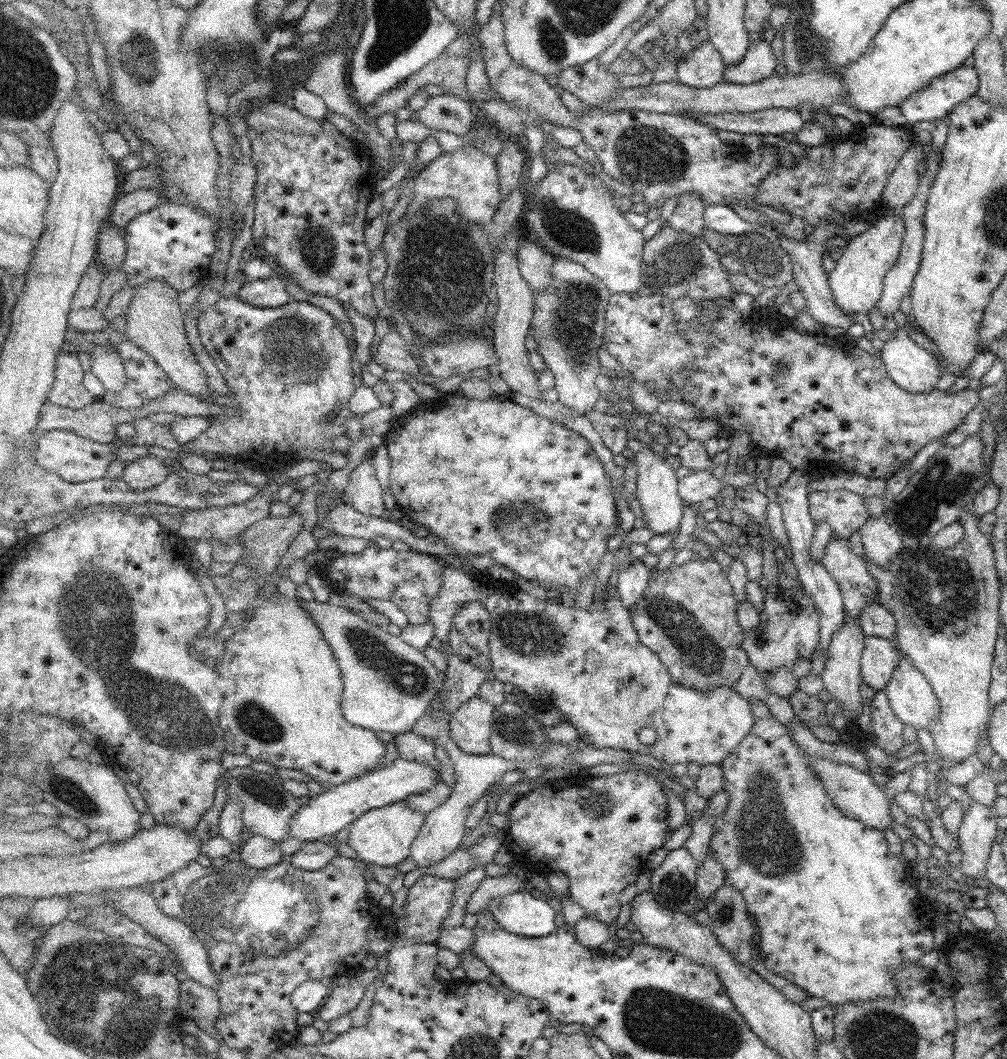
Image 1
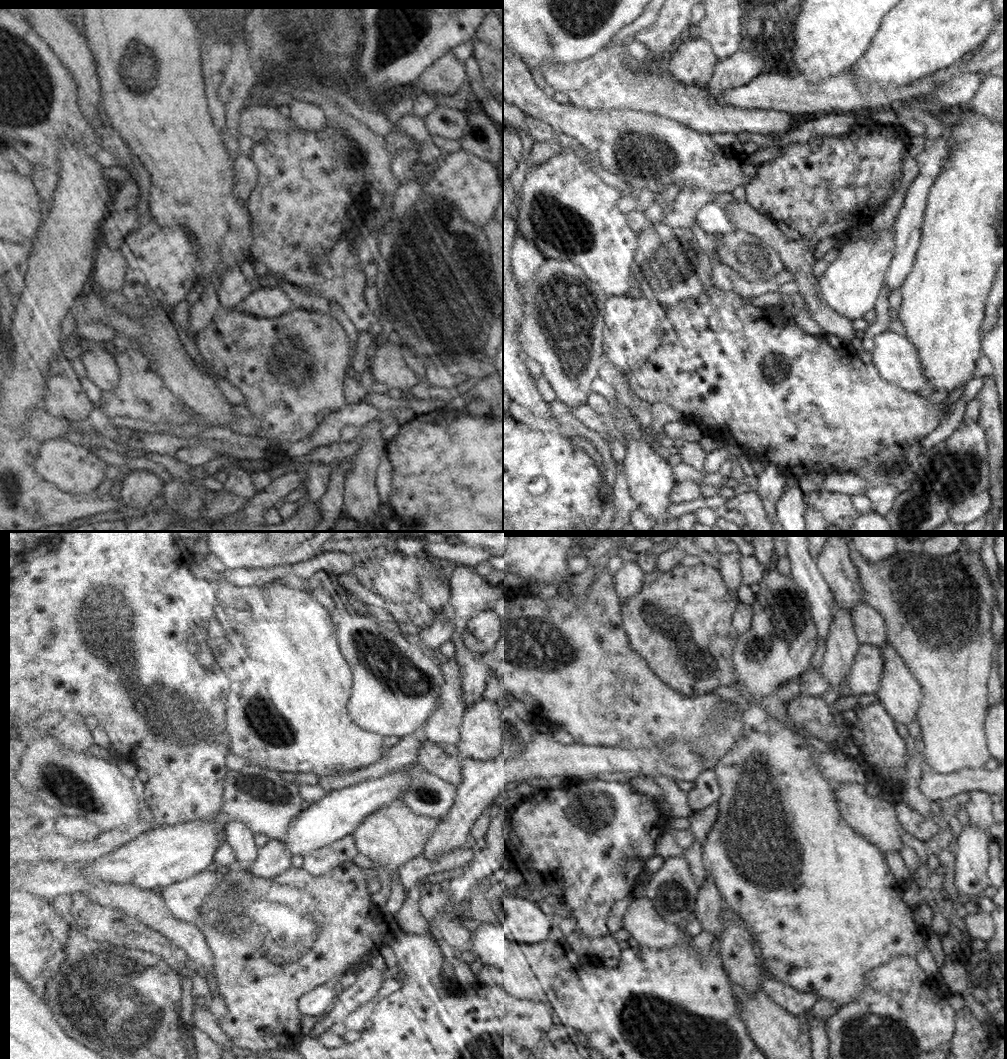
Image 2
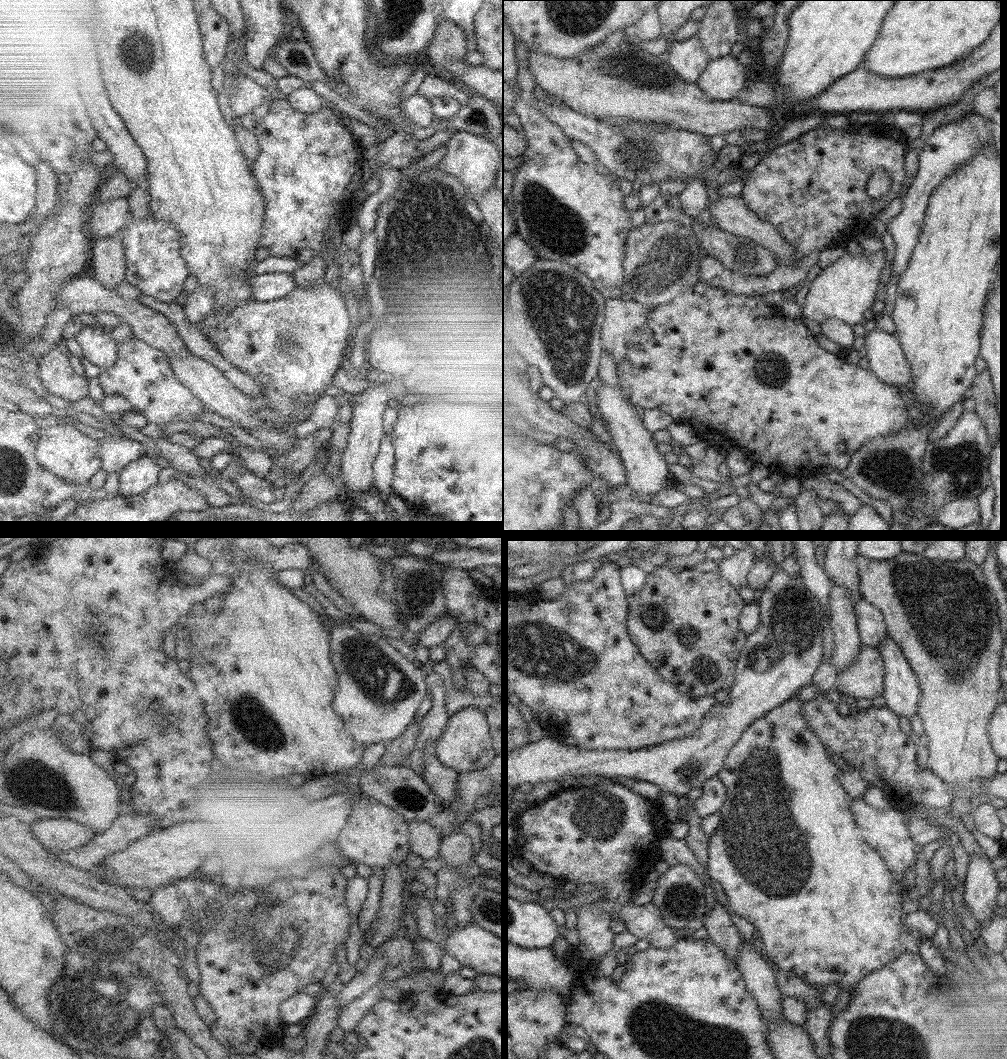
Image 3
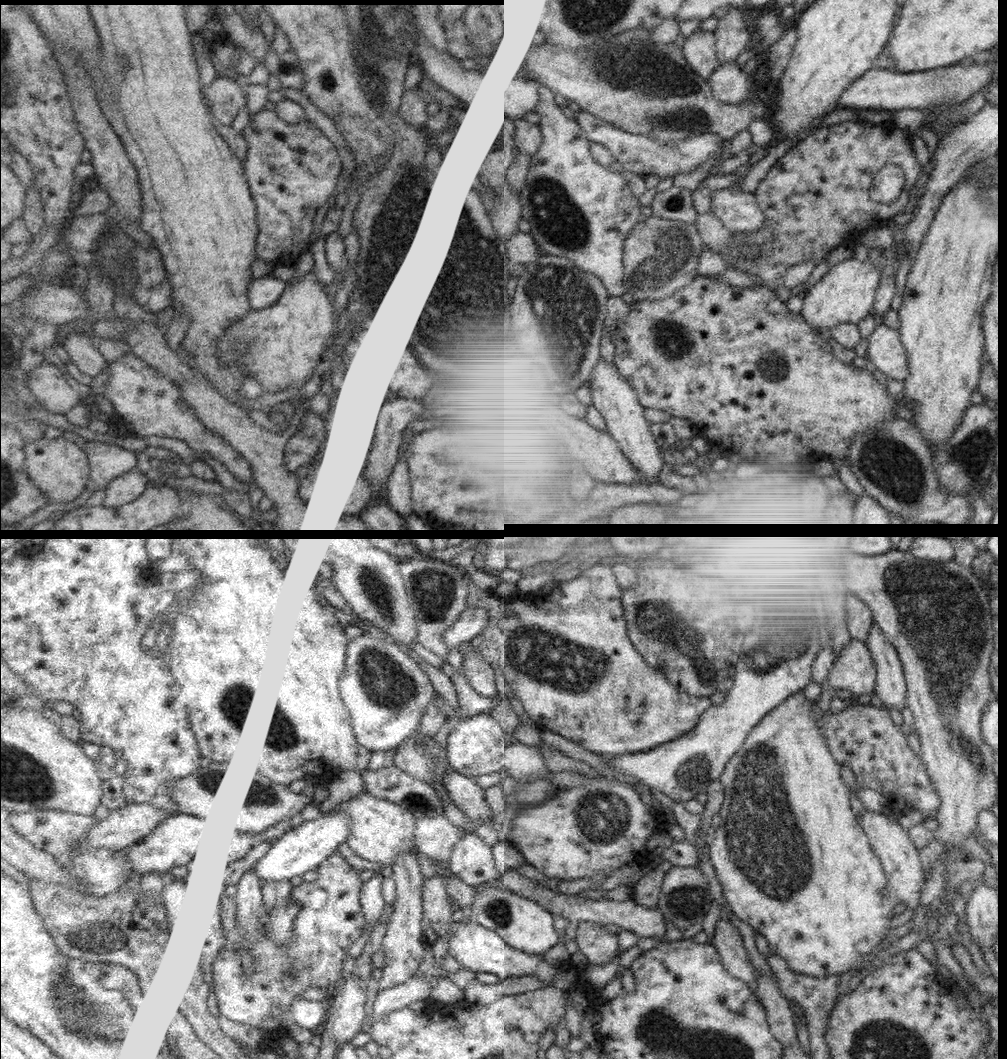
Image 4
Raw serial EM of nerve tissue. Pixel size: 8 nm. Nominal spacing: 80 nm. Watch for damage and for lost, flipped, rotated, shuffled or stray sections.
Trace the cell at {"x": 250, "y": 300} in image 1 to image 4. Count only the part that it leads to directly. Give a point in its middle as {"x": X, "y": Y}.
{"x": 263, "y": 293}

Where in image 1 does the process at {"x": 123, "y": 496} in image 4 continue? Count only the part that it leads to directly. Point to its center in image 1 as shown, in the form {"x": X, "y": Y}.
{"x": 147, "y": 473}

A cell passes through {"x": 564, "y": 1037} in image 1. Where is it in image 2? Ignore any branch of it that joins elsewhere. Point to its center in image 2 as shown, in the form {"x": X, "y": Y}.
{"x": 562, "y": 1056}

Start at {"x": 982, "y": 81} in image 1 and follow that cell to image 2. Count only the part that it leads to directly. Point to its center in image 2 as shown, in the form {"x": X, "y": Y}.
{"x": 991, "y": 100}

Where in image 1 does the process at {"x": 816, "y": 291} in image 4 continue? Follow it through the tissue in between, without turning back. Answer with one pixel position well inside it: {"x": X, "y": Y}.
{"x": 856, "y": 285}

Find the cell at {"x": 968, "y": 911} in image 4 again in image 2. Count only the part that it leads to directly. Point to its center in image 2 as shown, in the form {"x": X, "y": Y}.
{"x": 972, "y": 847}

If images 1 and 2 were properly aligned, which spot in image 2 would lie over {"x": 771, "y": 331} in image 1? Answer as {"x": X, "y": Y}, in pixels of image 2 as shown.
{"x": 766, "y": 331}

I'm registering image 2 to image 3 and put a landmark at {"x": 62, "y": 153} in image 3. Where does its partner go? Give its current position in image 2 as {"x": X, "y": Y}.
{"x": 62, "y": 171}

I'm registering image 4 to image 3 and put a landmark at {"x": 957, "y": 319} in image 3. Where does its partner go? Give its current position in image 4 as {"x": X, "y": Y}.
{"x": 964, "y": 316}

